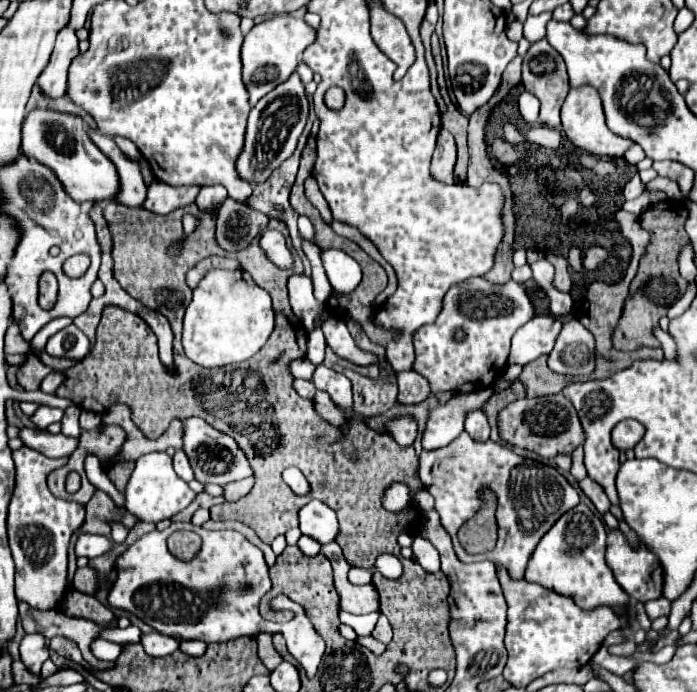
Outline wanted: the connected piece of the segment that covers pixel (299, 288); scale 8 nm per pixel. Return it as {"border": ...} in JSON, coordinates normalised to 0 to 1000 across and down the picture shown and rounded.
{"border":[[[419,396],[413,402],[413,422],[419,451],[436,468],[442,480],[453,474],[453,465],[465,457],[465,442],[448,425],[448,405],[439,396]]]}

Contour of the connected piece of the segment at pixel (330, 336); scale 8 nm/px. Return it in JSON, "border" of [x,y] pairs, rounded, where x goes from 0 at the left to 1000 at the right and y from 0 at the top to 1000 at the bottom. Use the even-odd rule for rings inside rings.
{"border":[[[485,460],[465,462],[462,465],[462,480],[468,486],[471,500],[485,514],[494,514],[494,517],[499,517],[499,520],[505,520],[508,526],[516,526],[516,529],[542,523],[534,512],[519,509],[516,503],[511,503],[511,497],[508,497],[508,491],[505,491],[505,486],[502,486],[502,480],[499,480],[499,474],[496,474],[496,468],[491,462],[485,462]]]}

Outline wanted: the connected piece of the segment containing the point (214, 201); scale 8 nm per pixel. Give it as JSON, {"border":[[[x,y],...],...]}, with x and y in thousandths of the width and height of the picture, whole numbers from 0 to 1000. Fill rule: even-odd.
{"border":[[[293,269],[281,286],[281,298],[287,306],[313,306],[319,292],[324,289],[324,272],[319,269]]]}

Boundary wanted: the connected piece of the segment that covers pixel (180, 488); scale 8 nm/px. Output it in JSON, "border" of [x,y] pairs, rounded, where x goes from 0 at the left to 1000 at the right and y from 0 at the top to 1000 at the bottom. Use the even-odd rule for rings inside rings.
{"border":[[[215,653],[198,662],[178,714],[181,714],[181,737],[192,743],[198,751],[221,757],[235,749],[247,749],[281,720],[281,711],[275,711],[270,699],[253,688],[247,676],[247,662],[238,653]]]}

